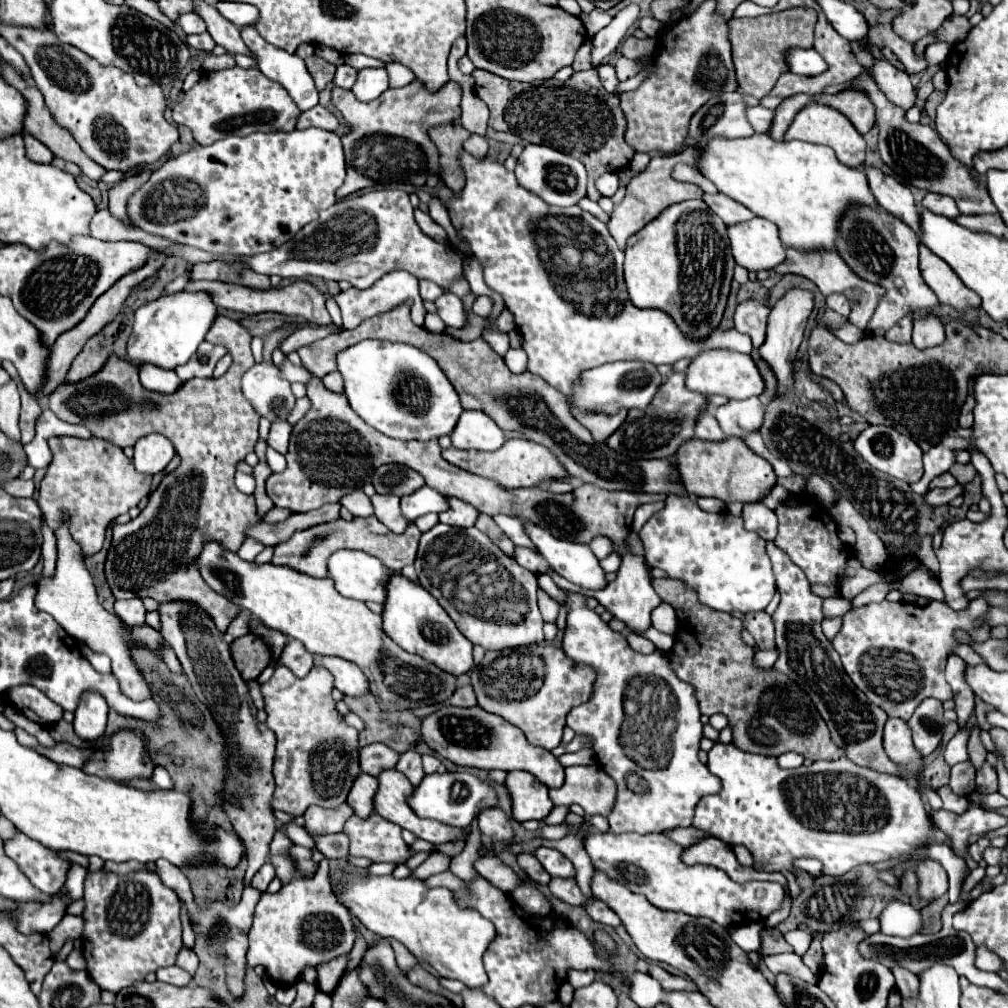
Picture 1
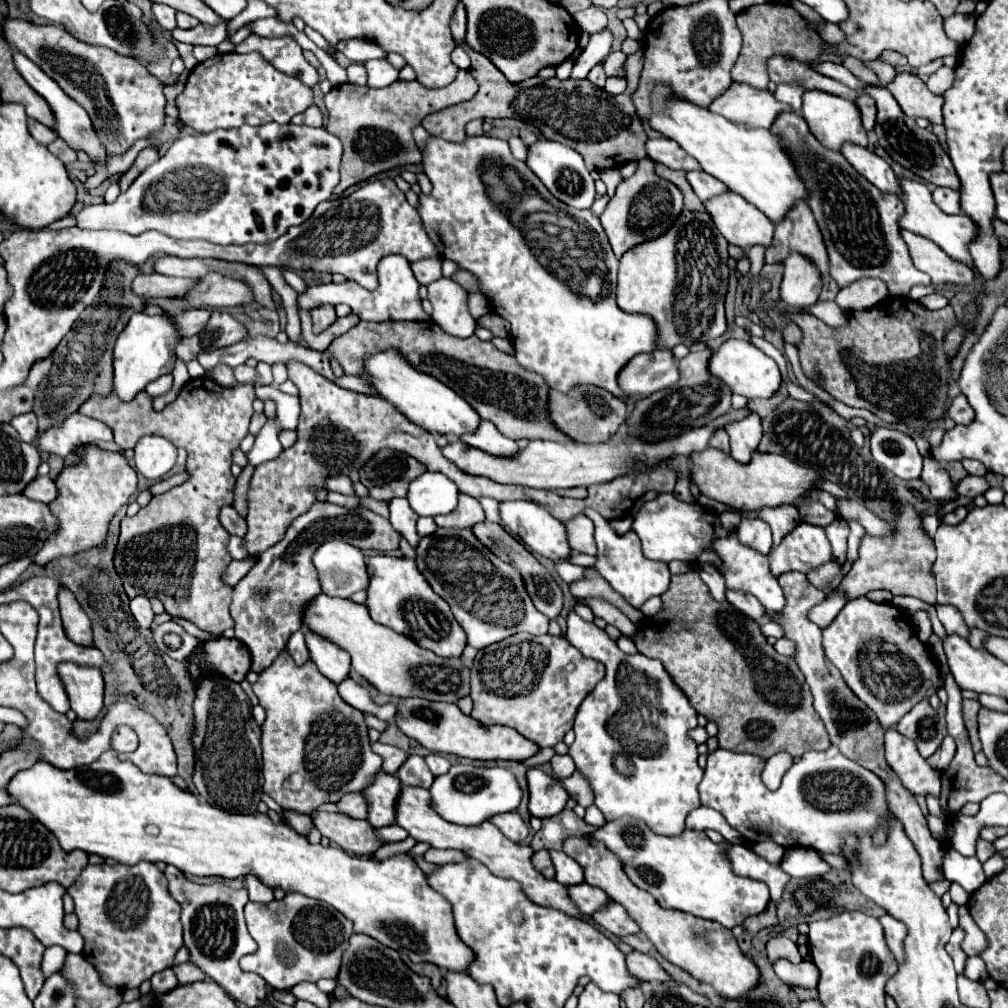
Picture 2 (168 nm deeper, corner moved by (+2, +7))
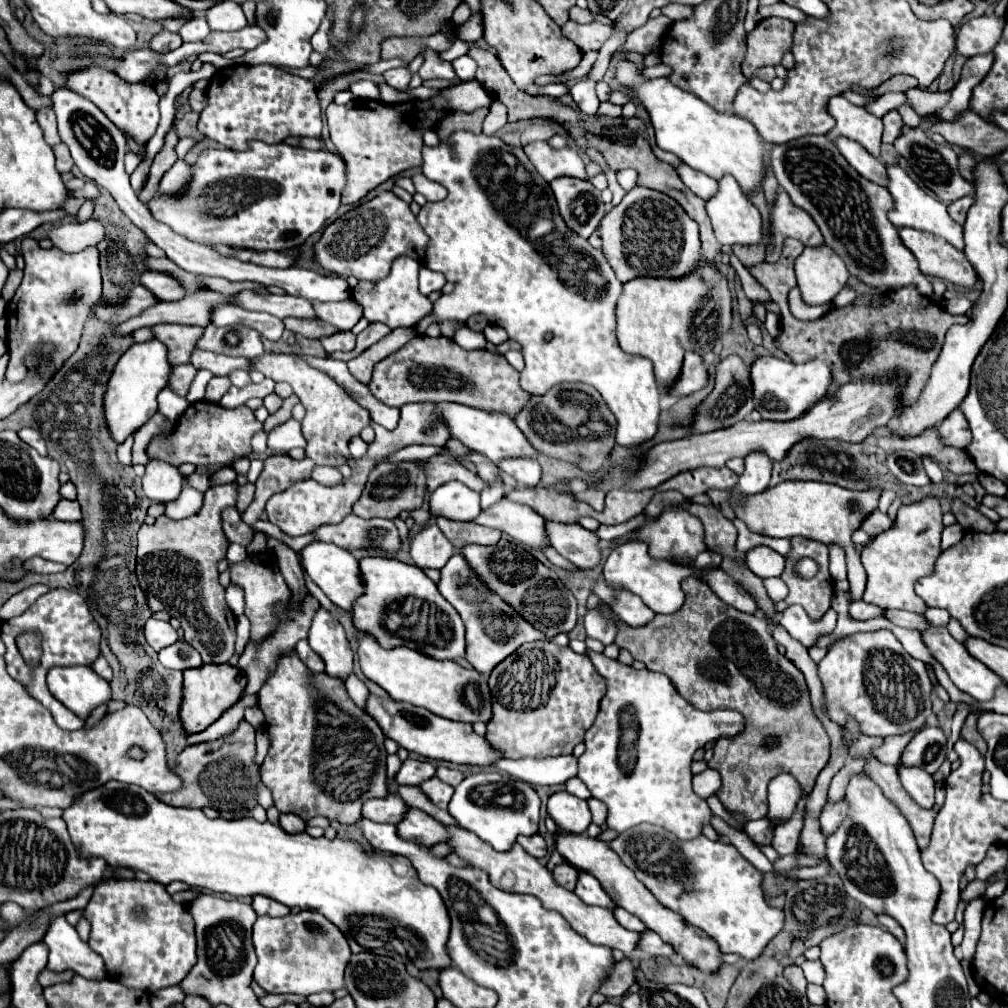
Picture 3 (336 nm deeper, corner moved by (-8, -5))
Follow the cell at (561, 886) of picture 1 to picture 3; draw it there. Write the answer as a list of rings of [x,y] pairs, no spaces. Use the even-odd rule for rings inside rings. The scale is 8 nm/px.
[[[615,908],[613,914],[615,914],[617,922],[619,922],[623,928],[627,928],[627,930],[635,930],[635,932],[647,932],[647,926],[645,926],[637,916],[629,914],[627,910],[623,910],[623,908]]]

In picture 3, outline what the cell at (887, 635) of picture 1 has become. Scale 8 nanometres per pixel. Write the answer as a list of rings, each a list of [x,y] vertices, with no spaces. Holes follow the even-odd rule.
[[[879,630],[871,634],[853,634],[835,644],[829,654],[817,664],[819,678],[823,684],[823,706],[827,710],[827,716],[839,724],[845,726],[849,718],[853,718],[859,724],[859,730],[867,736],[893,736],[893,734],[907,734],[907,732],[919,732],[925,724],[925,718],[931,714],[931,680],[927,680],[927,668],[923,662],[911,658],[901,642],[889,632]]]

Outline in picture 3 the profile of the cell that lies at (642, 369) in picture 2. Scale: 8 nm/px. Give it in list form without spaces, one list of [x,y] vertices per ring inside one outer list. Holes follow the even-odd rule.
[[[687,352],[683,372],[679,380],[675,382],[675,386],[669,390],[669,394],[681,398],[681,396],[687,396],[705,388],[707,382],[709,382],[709,372],[707,372],[703,358],[697,352]]]

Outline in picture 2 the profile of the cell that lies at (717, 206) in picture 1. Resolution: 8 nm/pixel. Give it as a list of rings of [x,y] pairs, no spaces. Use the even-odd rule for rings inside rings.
[[[687,172],[687,180],[693,186],[693,190],[695,190],[695,194],[699,196],[701,202],[711,200],[713,196],[721,196],[729,190],[721,180],[713,178],[705,172]]]

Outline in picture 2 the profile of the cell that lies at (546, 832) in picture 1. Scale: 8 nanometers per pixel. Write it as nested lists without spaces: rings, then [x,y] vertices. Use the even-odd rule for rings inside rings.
[[[403,786],[401,788],[401,792],[397,796],[397,804],[395,804],[395,820],[417,842],[427,842],[433,848],[455,848],[455,850],[463,850],[471,858],[483,862],[495,876],[509,878],[509,880],[517,880],[521,884],[521,890],[527,894],[527,898],[531,902],[535,902],[539,906],[549,906],[549,908],[561,910],[561,912],[565,912],[569,916],[581,918],[581,912],[569,900],[569,894],[567,894],[565,886],[559,884],[557,880],[547,880],[541,872],[537,872],[533,868],[533,864],[531,864],[533,848],[511,842],[491,822],[481,824],[481,828],[465,828],[465,826],[459,826],[459,824],[449,824],[447,820],[443,820],[431,808],[431,804],[429,804],[429,792],[425,788],[413,788],[413,786]]]

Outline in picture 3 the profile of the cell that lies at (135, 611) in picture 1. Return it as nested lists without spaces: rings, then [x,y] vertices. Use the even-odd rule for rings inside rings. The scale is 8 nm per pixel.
[[[149,618],[147,624],[145,624],[145,638],[151,644],[151,648],[155,648],[159,652],[159,650],[175,644],[179,640],[179,634],[169,622]]]

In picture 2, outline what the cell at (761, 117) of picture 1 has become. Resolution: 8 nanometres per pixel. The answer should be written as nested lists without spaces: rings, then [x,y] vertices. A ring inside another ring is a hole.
[[[783,112],[781,116],[777,116],[777,120],[773,122],[771,128],[773,134],[781,136],[793,162],[797,164],[797,172],[801,176],[801,180],[807,186],[809,192],[809,208],[819,224],[819,230],[823,234],[827,252],[829,252],[829,266],[831,266],[831,276],[873,276],[873,278],[881,278],[891,296],[907,296],[909,290],[917,284],[921,286],[929,286],[929,276],[925,276],[923,272],[919,272],[909,256],[909,248],[901,236],[901,228],[899,228],[899,218],[901,212],[905,210],[901,204],[899,196],[893,194],[883,194],[879,192],[873,184],[869,184],[847,160],[841,152],[833,152],[821,144],[817,144],[817,138],[809,132],[807,122],[801,120],[799,114],[793,112]]]

